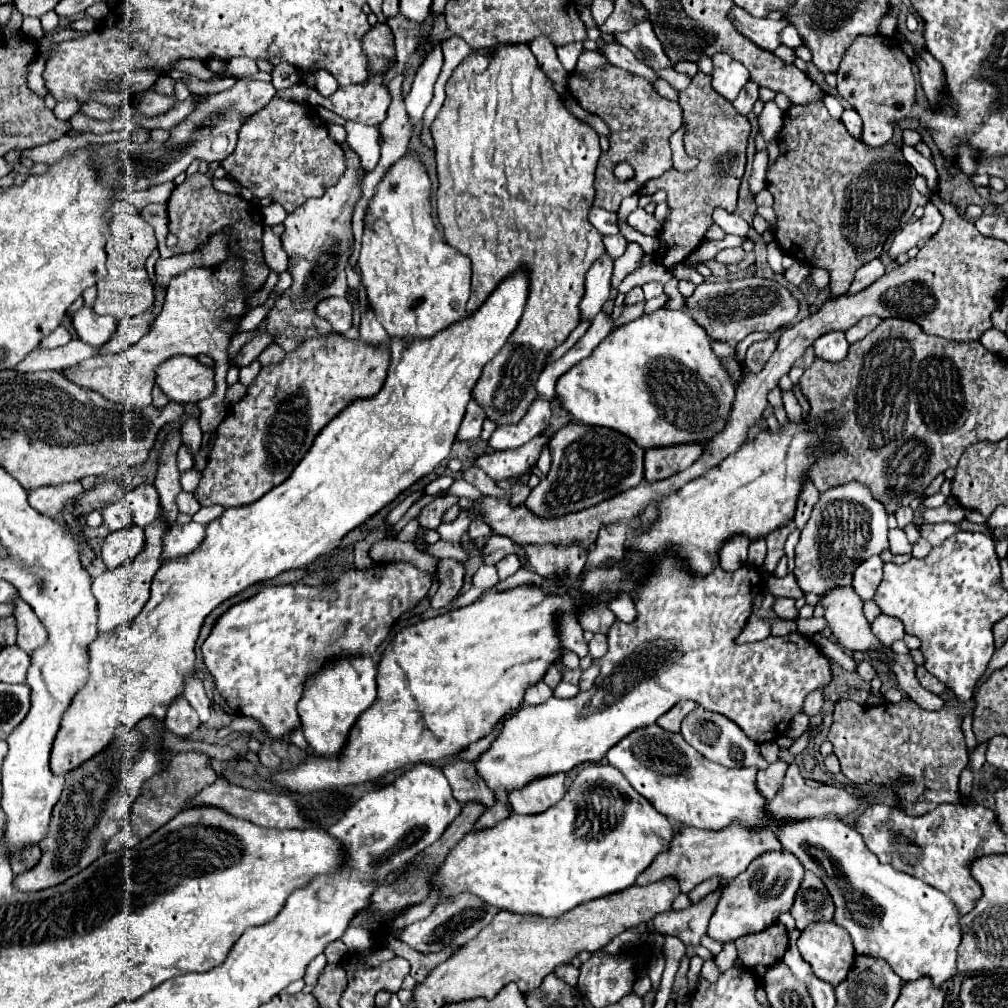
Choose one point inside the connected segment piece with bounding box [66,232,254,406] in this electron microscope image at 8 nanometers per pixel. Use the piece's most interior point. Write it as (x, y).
(203, 307)

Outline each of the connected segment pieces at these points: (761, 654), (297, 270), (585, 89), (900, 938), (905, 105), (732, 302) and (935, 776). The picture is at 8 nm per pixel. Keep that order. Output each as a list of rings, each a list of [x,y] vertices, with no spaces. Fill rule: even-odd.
[[[664,550],[664,552],[656,554],[656,558],[652,560],[652,564],[644,570],[640,582],[638,582],[636,588],[632,590],[632,600],[634,600],[634,606],[636,606],[636,612],[638,612],[638,614],[636,614],[636,620],[630,622],[630,624],[626,624],[626,622],[622,622],[622,620],[616,620],[616,622],[612,624],[610,632],[608,632],[608,652],[606,652],[602,658],[594,658],[594,660],[592,660],[592,664],[594,664],[596,668],[600,668],[600,674],[598,674],[598,678],[596,678],[596,684],[594,684],[588,692],[578,692],[578,694],[576,694],[574,698],[570,698],[570,700],[556,700],[556,698],[550,698],[548,702],[538,704],[538,706],[528,706],[528,704],[524,704],[512,718],[508,718],[508,720],[504,722],[504,728],[502,728],[500,736],[498,736],[498,738],[492,742],[492,746],[476,760],[476,770],[478,770],[478,774],[486,780],[486,784],[488,784],[490,790],[508,790],[508,792],[512,792],[514,788],[522,788],[524,784],[528,784],[528,782],[534,780],[534,778],[548,776],[548,774],[556,774],[556,772],[568,772],[568,770],[572,770],[572,768],[574,768],[576,764],[580,764],[580,762],[600,762],[600,760],[606,756],[606,752],[608,752],[614,744],[618,744],[624,736],[628,736],[630,732],[634,732],[634,730],[638,730],[638,728],[644,728],[644,726],[654,724],[654,722],[656,722],[662,714],[666,714],[678,700],[692,700],[692,702],[700,704],[700,706],[706,708],[706,710],[712,710],[712,712],[718,712],[718,714],[728,716],[728,718],[734,720],[750,738],[758,740],[760,744],[762,744],[762,742],[772,742],[772,740],[776,740],[778,736],[784,734],[784,730],[788,728],[790,720],[792,720],[796,714],[802,712],[804,698],[806,698],[812,690],[816,690],[816,688],[828,684],[828,682],[832,680],[832,672],[830,672],[830,662],[828,662],[828,658],[818,650],[818,646],[816,646],[808,636],[804,636],[804,634],[800,634],[800,632],[786,634],[786,636],[768,636],[766,640],[750,642],[750,644],[738,644],[738,642],[736,642],[736,638],[740,636],[740,632],[744,630],[744,626],[746,626],[746,622],[748,622],[748,618],[750,618],[750,614],[752,614],[754,598],[756,598],[758,592],[762,592],[762,590],[764,590],[762,572],[756,570],[752,564],[744,564],[744,566],[740,566],[740,568],[734,570],[734,572],[724,572],[724,570],[720,568],[720,564],[718,564],[710,574],[698,576],[698,574],[694,574],[694,572],[686,566],[686,562],[684,562],[680,556],[676,556],[674,552]]]
[[[346,140],[342,142],[342,150],[346,158],[346,170],[340,176],[338,184],[334,184],[322,198],[306,200],[306,204],[296,208],[284,220],[284,234],[280,238],[284,250],[290,256],[288,270],[294,276],[290,292],[294,308],[298,310],[314,308],[320,300],[330,296],[346,296],[348,290],[346,266],[354,246],[352,216],[356,202],[362,198],[362,180],[366,176],[366,170],[358,160],[358,154],[350,148],[350,144],[346,144]]]
[[[604,68],[594,74],[570,74],[568,90],[582,104],[584,110],[600,116],[612,130],[610,150],[604,152],[596,168],[596,200],[594,206],[616,212],[622,198],[638,194],[648,180],[662,176],[672,168],[670,156],[670,136],[682,126],[682,108],[676,102],[662,98],[648,80],[634,76],[622,68]],[[618,162],[628,162],[634,168],[634,178],[628,182],[618,182],[612,174]]]
[[[812,818],[812,820],[802,820],[794,822],[782,828],[778,834],[782,846],[792,852],[806,870],[814,872],[828,888],[836,912],[834,912],[834,922],[842,928],[848,930],[852,936],[854,948],[858,954],[866,956],[878,956],[888,960],[892,970],[902,976],[904,982],[916,980],[920,976],[930,976],[936,986],[946,982],[948,978],[956,976],[956,948],[960,944],[960,916],[956,906],[948,896],[942,896],[940,890],[928,886],[926,882],[898,872],[890,864],[880,864],[880,860],[866,848],[862,836],[846,826],[844,822],[836,818]]]
[[[858,36],[844,54],[836,78],[836,90],[860,114],[864,122],[862,140],[872,148],[888,144],[894,138],[898,122],[904,120],[916,104],[916,78],[912,62],[892,36]]]
[[[744,278],[734,282],[708,282],[696,286],[694,294],[686,298],[686,314],[692,316],[712,340],[738,344],[752,332],[774,332],[782,326],[790,326],[800,312],[800,302],[790,290],[776,280]]]
[[[902,698],[898,704],[862,706],[854,700],[838,700],[828,740],[840,760],[842,774],[856,786],[864,782],[890,784],[900,774],[910,778],[906,788],[898,790],[906,812],[918,816],[944,802],[958,802],[958,776],[968,764],[968,752],[960,722],[974,708],[972,702],[948,700],[938,712],[922,710],[914,700]]]

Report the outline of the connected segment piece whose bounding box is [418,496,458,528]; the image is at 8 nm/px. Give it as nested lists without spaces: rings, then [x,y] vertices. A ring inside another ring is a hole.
[[[440,496],[440,498],[436,498],[432,504],[428,504],[420,512],[420,516],[418,516],[420,526],[424,526],[424,528],[438,528],[440,522],[442,522],[444,512],[448,508],[452,508],[454,504],[458,504],[458,498],[456,496]]]

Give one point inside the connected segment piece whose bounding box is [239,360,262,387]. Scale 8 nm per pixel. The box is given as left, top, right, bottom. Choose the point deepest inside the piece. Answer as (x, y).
(247, 374)

